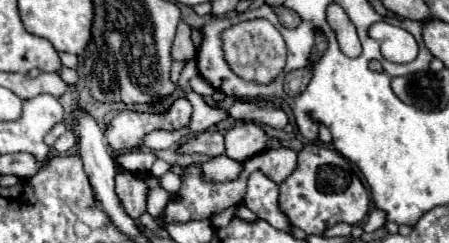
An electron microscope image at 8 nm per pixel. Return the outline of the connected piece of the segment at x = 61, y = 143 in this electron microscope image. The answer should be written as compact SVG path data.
M66 130L66 132L54 142L54 150L56 150L58 154L66 154L66 152L70 152L74 146L76 146L76 136L74 136L72 130Z

